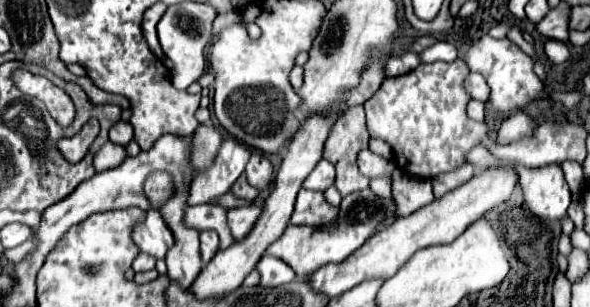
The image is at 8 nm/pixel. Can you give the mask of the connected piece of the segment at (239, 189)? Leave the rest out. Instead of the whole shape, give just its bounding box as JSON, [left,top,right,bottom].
[231,173,259,201]

